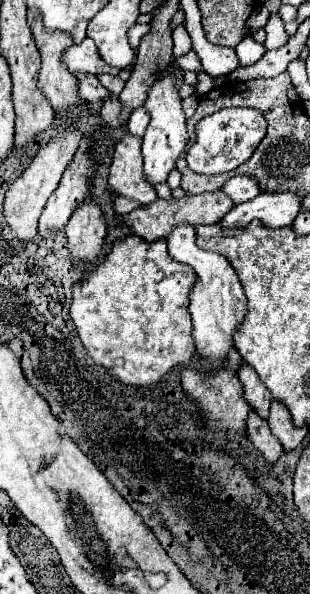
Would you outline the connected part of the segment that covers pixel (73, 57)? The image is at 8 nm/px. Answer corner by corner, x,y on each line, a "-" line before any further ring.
84,39
78,45
70,45
64,55
62,55
62,63
68,67
70,73
92,73
92,75
100,75
100,73
120,73
120,69
116,67
108,67
98,51
92,39

